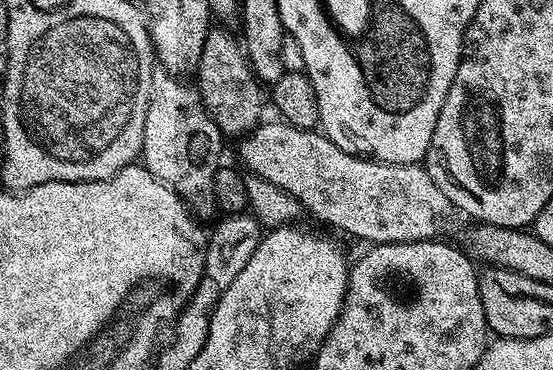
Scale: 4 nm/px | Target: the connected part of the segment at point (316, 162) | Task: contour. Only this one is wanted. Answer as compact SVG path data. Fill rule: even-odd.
M264 120L253 132L238 142L242 168L248 174L272 181L281 191L293 195L304 210L307 209L319 221L327 225L336 225L343 233L351 237L360 237L366 243L388 245L406 241L432 240L447 225L447 216L453 213L449 198L433 183L429 171L422 164L386 165L384 161L373 161L366 157L354 157L341 151L322 132L298 129L288 125L285 120Z

